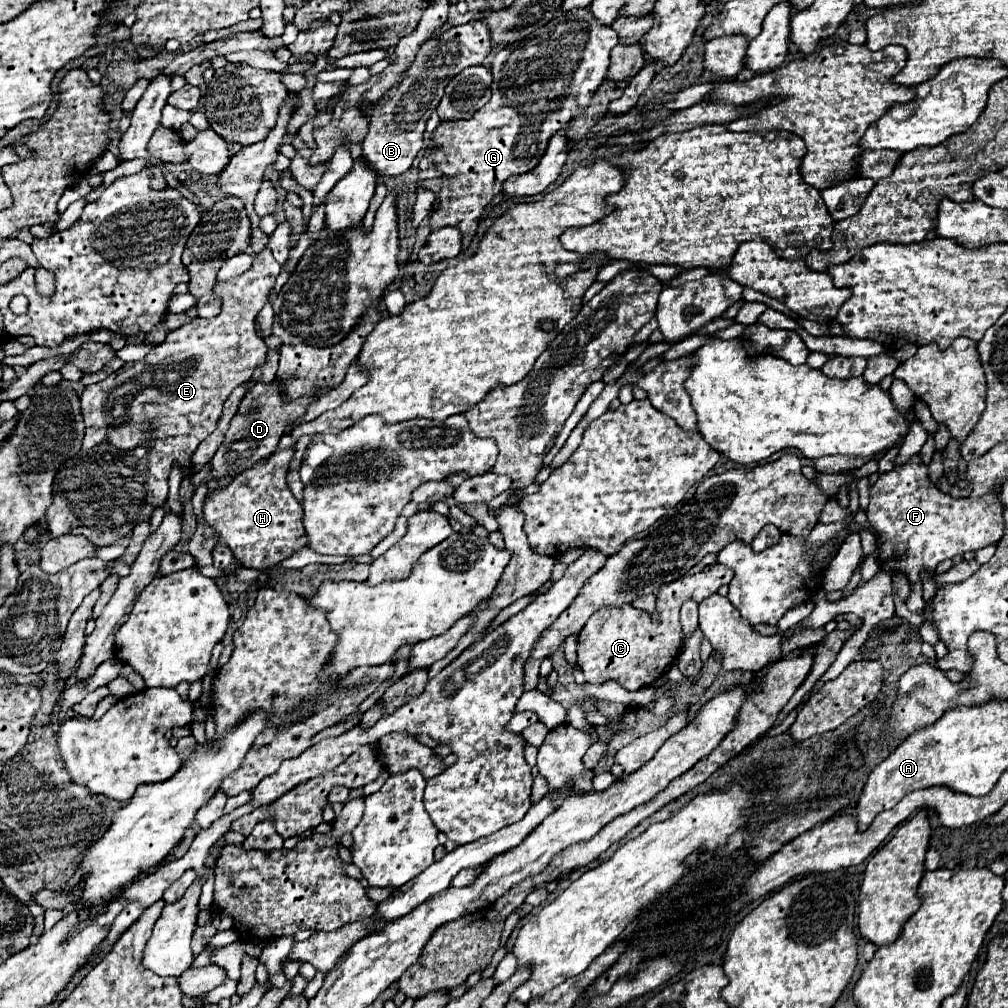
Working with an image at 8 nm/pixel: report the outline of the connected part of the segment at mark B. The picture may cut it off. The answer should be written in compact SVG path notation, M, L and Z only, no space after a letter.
M470 21L466 25L452 27L444 35L432 39L432 43L436 43L432 45L432 51L424 51L422 43L412 67L406 71L408 79L400 79L378 103L366 107L364 111L364 115L370 119L370 129L362 143L362 159L380 177L396 177L412 167L412 161L422 149L426 121L432 117L440 99L444 97L444 87L462 69L470 65L482 65L492 51L490 31L482 21Z

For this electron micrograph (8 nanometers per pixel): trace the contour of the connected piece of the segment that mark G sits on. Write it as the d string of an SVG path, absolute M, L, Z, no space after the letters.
M588 7L574 9L568 13L558 15L540 31L528 35L520 43L510 43L508 47L500 49L492 61L492 97L488 105L484 105L472 119L460 121L442 121L440 127L434 131L434 151L432 163L446 179L440 187L440 207L430 215L430 229L442 227L456 227L462 233L462 249L468 249L476 229L478 219L482 217L484 209L490 205L494 195L500 191L502 183L520 173L532 171L554 133L566 129L574 117L582 115L584 109L590 105L594 91L602 85L608 65L610 65L610 51L618 45L618 35L614 29L600 25Z

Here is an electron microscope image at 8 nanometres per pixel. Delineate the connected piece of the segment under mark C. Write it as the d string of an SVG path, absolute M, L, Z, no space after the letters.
M716 563L710 567L710 571L702 571L698 575L684 575L676 583L660 587L656 603L660 623L654 623L646 611L632 605L596 611L578 635L578 667L584 671L584 675L588 675L588 683L602 683L612 679L618 681L622 687L636 691L662 677L668 671L670 663L678 657L682 647L682 629L678 617L682 603L689 599L700 603L704 597L716 593L722 585L728 585L732 577L732 569Z

